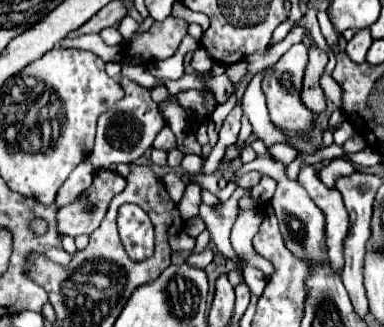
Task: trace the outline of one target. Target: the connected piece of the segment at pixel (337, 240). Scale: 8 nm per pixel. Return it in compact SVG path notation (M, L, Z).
M304 166L300 170L298 182L308 190L310 198L316 206L324 210L326 216L326 242L330 250L330 262L334 262L334 270L342 270L342 242L348 234L348 214L342 202L342 196L334 188L326 188L318 172L312 166Z

